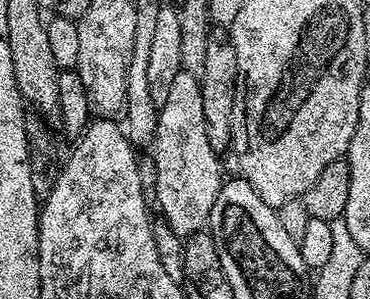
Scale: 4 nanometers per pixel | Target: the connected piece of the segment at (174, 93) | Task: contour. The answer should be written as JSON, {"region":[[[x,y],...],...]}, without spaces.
{"region":[[[187,72],[171,79],[167,103],[157,110],[157,138],[153,140],[151,156],[158,171],[156,208],[161,209],[160,216],[182,239],[202,232],[209,224],[211,207],[223,184],[223,161],[207,139],[200,80]]]}

